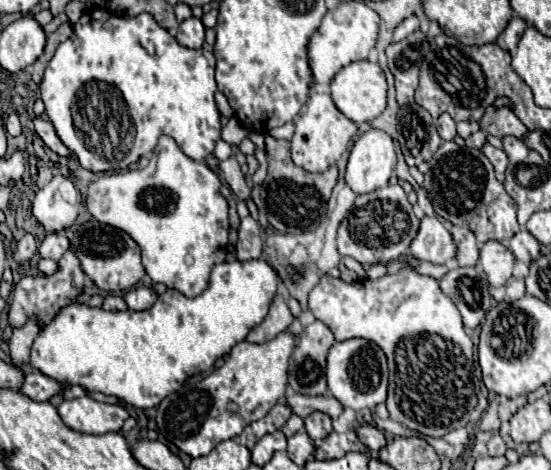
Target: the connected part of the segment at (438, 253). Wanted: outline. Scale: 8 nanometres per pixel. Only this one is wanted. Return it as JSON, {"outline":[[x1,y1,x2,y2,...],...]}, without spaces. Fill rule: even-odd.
{"outline":[[422,218,420,230,412,240,410,252,418,260,426,260,432,264,446,264,456,256,456,244,452,234,444,228,438,218]]}

